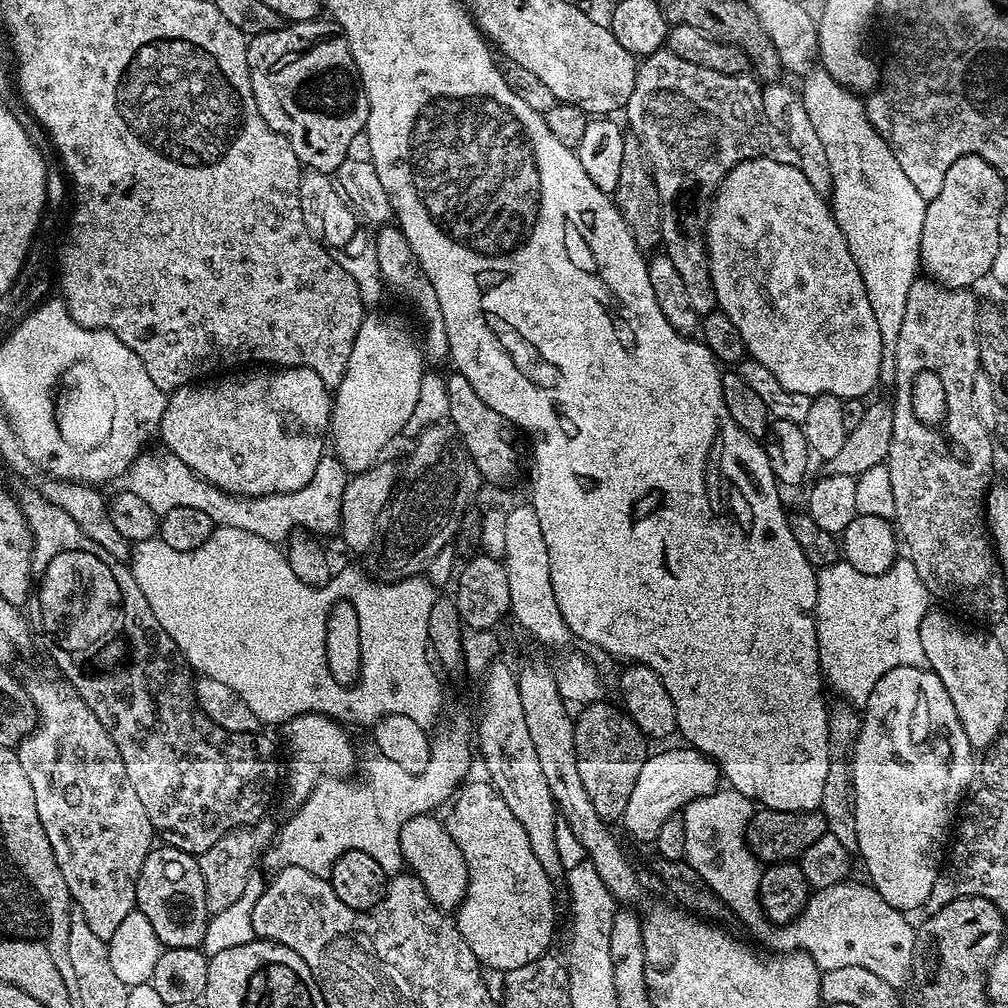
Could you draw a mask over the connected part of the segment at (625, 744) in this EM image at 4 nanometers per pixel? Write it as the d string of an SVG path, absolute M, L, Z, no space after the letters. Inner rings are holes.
M601 698L579 709L580 717L577 715L574 720L574 750L578 775L582 778L582 786L586 786L586 794L590 794L590 802L594 802L594 810L605 818L620 818L626 810L626 802L630 802L650 749L644 733L623 707L616 705L615 708L606 701Z

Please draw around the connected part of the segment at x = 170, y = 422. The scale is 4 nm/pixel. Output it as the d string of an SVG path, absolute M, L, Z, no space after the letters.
M312 368L256 371L260 372L245 380L232 376L236 374L224 374L207 382L193 382L177 388L164 405L159 439L164 439L163 447L182 458L192 473L230 495L252 497L299 491L314 478L318 462L325 455L324 440L326 444L333 393Z

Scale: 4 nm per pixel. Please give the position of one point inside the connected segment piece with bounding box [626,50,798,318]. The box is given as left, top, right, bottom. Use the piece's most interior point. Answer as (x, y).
(693, 125)

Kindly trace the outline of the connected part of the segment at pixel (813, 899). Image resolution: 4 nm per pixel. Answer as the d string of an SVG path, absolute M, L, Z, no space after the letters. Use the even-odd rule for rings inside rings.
M850 883L813 891L795 921L792 936L801 949L811 952L824 972L838 970L838 966L862 966L891 988L903 989L912 972L912 955L918 952L917 929L911 928L909 917L890 906L875 888L867 883Z

